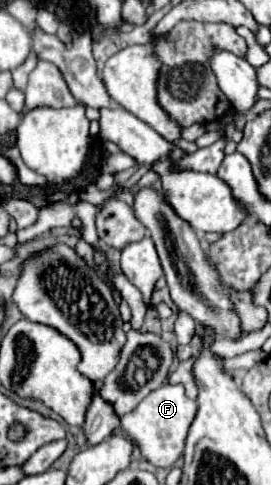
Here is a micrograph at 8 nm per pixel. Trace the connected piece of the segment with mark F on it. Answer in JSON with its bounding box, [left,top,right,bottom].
[121,382,197,468]

